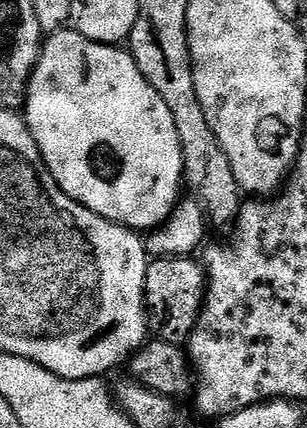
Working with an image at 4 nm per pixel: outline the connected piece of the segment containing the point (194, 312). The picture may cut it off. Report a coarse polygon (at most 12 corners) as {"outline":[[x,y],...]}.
{"outline":[[155,257],[145,277],[147,326],[190,339],[207,293],[198,258]]}

